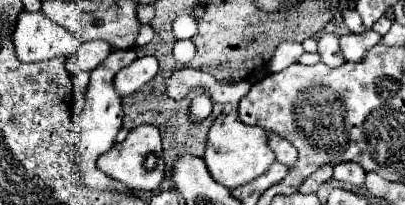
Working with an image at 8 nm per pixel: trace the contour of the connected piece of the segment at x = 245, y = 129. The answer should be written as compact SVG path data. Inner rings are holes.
M214 81L214 91L210 95L212 101L220 101L224 105L224 111L220 115L220 121L214 121L208 131L204 163L210 171L210 175L228 189L234 189L238 185L244 185L244 183L260 177L276 161L272 149L268 147L270 133L262 127L244 125L238 119L238 103L250 91L250 87L252 87L252 81L238 81L238 83L226 83L226 85Z

